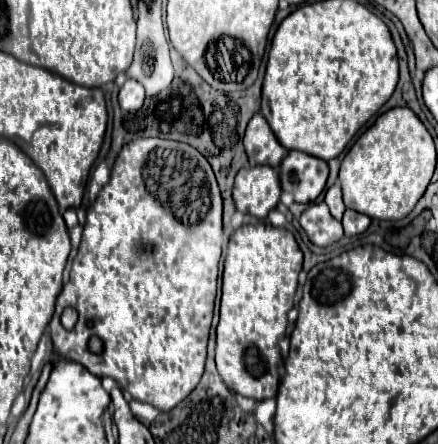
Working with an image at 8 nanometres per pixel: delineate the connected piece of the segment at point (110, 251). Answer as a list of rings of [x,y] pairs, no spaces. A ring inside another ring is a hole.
[[[140,138],[130,142],[128,146],[122,148],[112,176],[110,176],[110,184],[106,184],[96,202],[88,208],[88,216],[86,216],[86,224],[84,224],[84,234],[82,234],[82,242],[78,248],[78,254],[72,262],[72,270],[70,270],[70,282],[62,288],[62,292],[58,294],[56,300],[56,312],[50,320],[50,336],[54,342],[56,352],[60,352],[62,356],[66,356],[68,360],[74,360],[78,364],[82,364],[84,368],[88,368],[88,372],[92,372],[98,378],[110,376],[118,382],[118,386],[122,390],[126,390],[134,400],[152,404],[154,408],[168,412],[174,406],[178,406],[200,382],[200,376],[204,372],[204,360],[206,360],[206,344],[208,344],[208,330],[210,330],[212,322],[212,310],[214,310],[214,298],[216,298],[216,278],[218,278],[218,262],[220,262],[220,254],[222,254],[222,246],[220,246],[220,236],[223,235],[222,214],[223,214],[223,200],[220,198],[220,190],[214,178],[214,172],[210,168],[210,164],[206,162],[206,158],[190,148],[188,144],[182,142],[170,142],[170,140],[158,140],[158,138]],[[146,184],[152,184],[152,194],[148,192]],[[72,306],[78,312],[78,322],[74,326],[72,332],[64,330],[60,326],[60,312]],[[88,322],[92,322],[94,326],[90,328]],[[96,334],[104,348],[100,354],[92,354],[88,348],[88,338]]]

